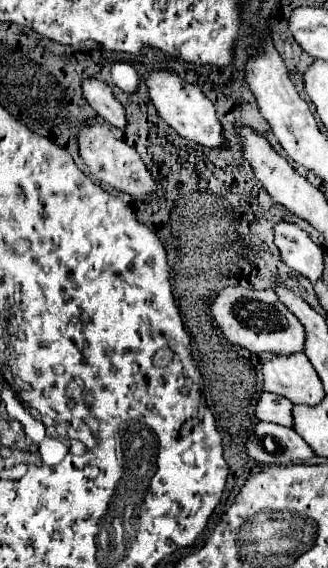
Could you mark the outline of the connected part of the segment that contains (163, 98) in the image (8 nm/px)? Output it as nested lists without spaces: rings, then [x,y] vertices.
[[[153,71],[149,75],[147,87],[149,87],[149,97],[151,97],[157,113],[161,115],[161,119],[169,127],[173,127],[181,137],[185,137],[197,145],[203,145],[203,147],[225,147],[223,127],[215,115],[215,107],[203,95],[201,89],[183,81],[181,77],[177,77],[177,73],[169,73],[169,71]]]

